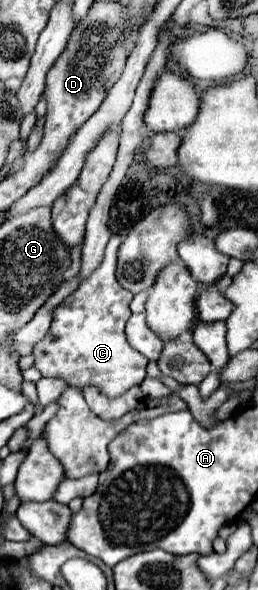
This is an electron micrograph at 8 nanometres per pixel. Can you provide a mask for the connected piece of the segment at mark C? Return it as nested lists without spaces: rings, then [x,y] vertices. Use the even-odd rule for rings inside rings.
[[[114,234],[110,238],[110,242],[106,246],[106,252],[104,252],[102,264],[84,282],[80,282],[76,292],[72,292],[60,306],[56,306],[52,310],[50,330],[32,350],[34,366],[42,372],[42,376],[60,378],[68,386],[78,386],[78,388],[96,386],[108,398],[118,398],[126,390],[130,390],[132,386],[140,384],[144,380],[144,376],[146,376],[146,364],[148,364],[148,360],[140,352],[130,348],[130,344],[126,342],[126,334],[124,334],[124,326],[126,326],[126,322],[128,322],[128,318],[132,314],[130,312],[132,294],[128,290],[124,290],[116,280],[116,252],[118,252],[120,242],[122,242],[120,234]]]

